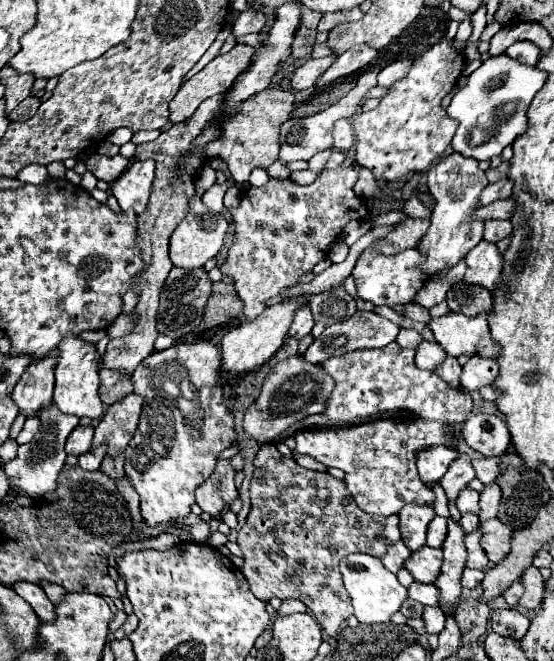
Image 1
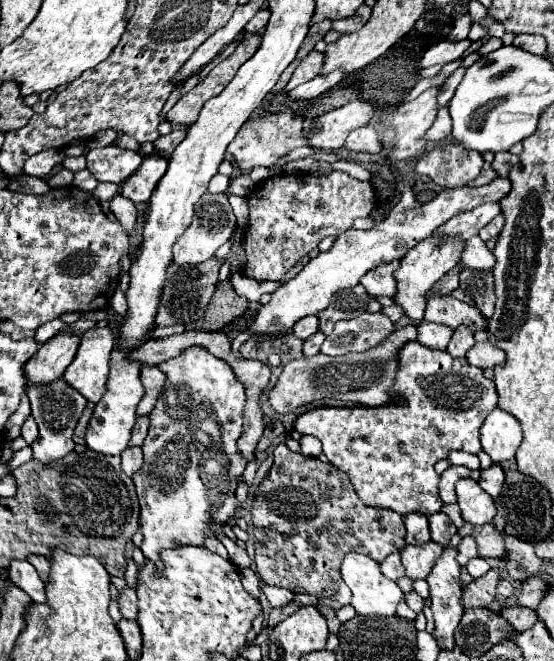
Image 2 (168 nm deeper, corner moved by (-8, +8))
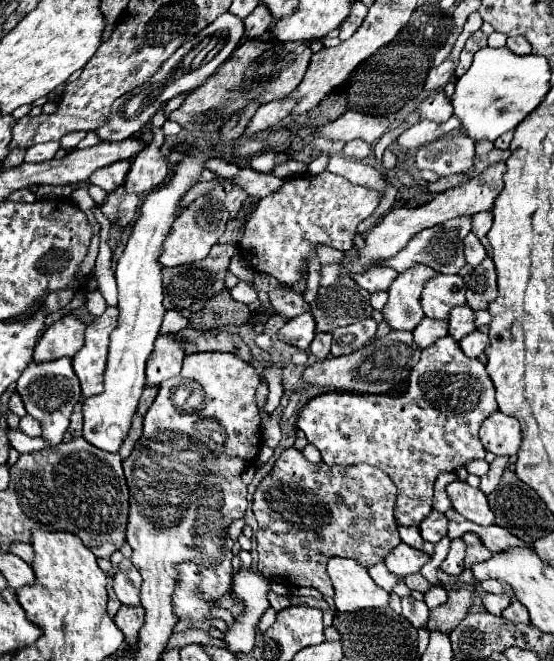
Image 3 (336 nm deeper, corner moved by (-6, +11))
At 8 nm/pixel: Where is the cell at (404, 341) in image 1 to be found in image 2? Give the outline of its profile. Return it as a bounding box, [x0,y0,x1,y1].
[269,324,417,414]

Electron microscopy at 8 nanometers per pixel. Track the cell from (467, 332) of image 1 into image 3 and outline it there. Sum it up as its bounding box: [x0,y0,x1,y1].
[421,275,465,319]

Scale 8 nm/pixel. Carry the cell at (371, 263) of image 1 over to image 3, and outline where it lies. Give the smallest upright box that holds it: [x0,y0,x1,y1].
[353,267,397,293]

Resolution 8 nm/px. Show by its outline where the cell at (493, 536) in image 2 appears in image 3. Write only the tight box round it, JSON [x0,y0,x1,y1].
[463,533,493,569]

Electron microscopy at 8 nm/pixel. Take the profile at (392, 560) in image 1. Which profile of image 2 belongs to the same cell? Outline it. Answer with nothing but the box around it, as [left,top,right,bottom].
[381,552,405,580]

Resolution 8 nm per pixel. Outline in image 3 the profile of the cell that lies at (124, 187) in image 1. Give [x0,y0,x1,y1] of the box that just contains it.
[125,127,171,193]

